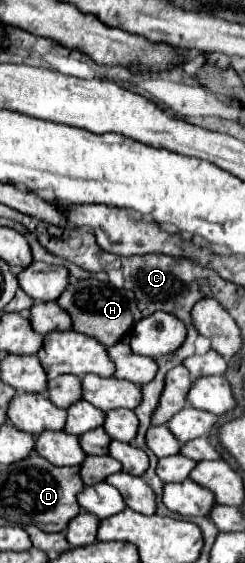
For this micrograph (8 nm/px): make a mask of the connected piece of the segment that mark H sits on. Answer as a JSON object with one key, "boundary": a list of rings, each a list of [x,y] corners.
{"boundary":[[[72,279],[70,287],[60,295],[58,305],[70,313],[74,331],[98,339],[104,347],[116,345],[128,335],[132,325],[144,317],[132,291],[116,289],[112,283],[102,283],[98,279]]]}

